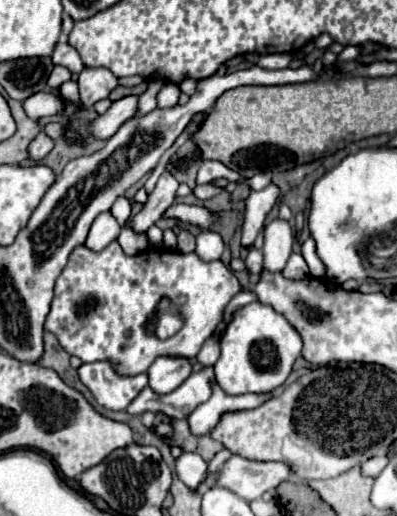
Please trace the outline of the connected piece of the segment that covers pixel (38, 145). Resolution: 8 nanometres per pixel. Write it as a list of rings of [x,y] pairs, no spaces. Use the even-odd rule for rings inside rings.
[[[43,131],[31,141],[31,145],[29,145],[29,157],[31,159],[43,159],[51,149],[53,149],[53,139],[51,137],[47,137]]]

